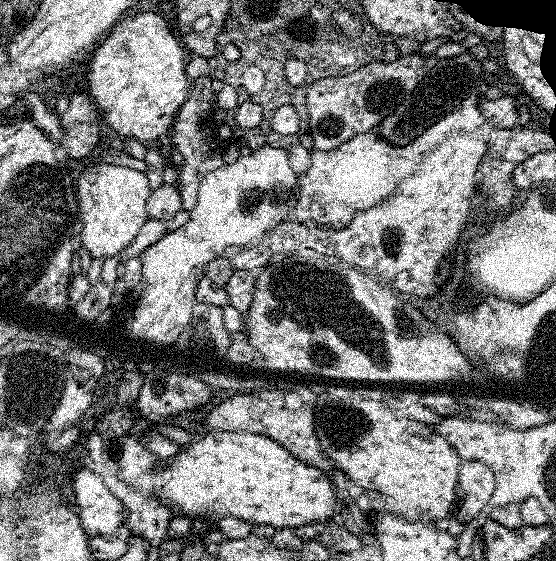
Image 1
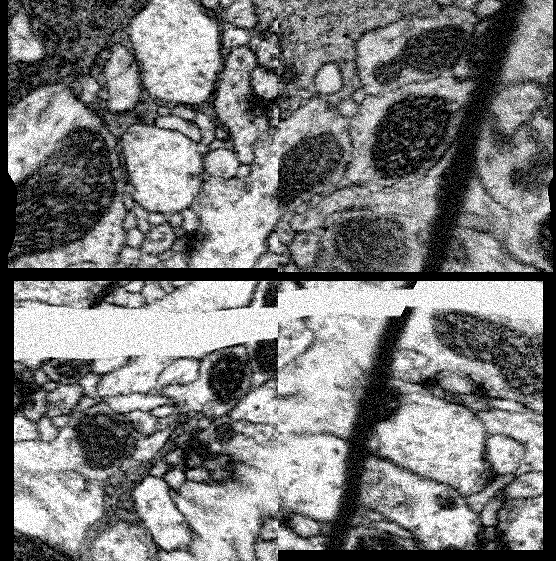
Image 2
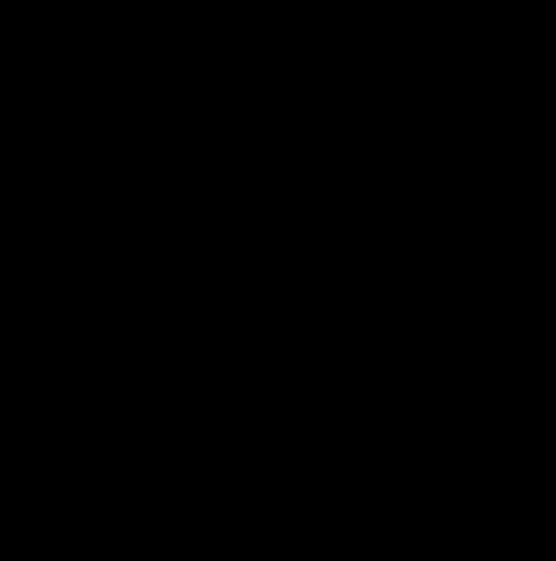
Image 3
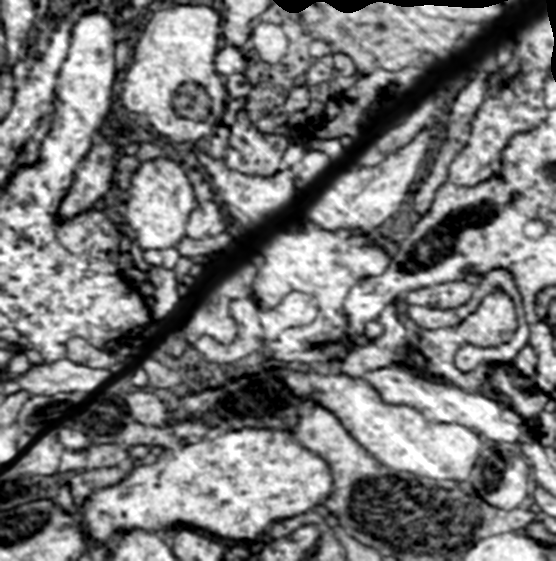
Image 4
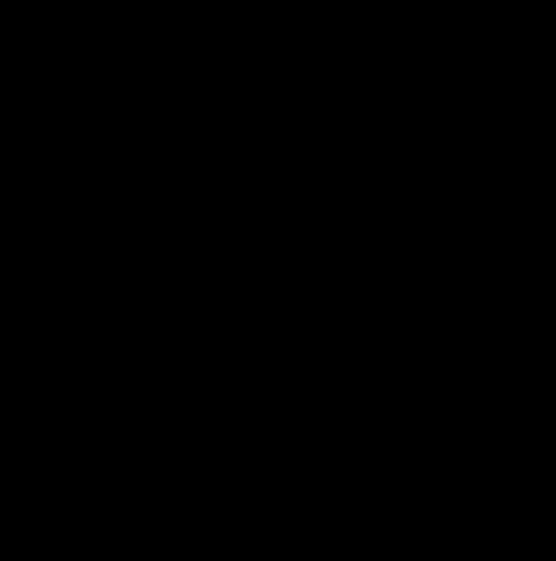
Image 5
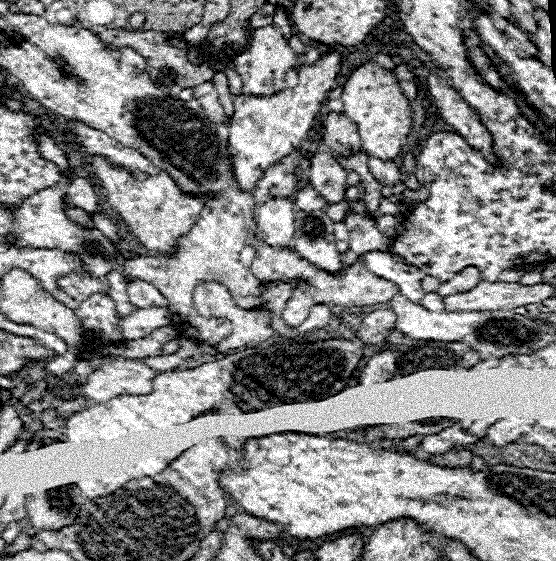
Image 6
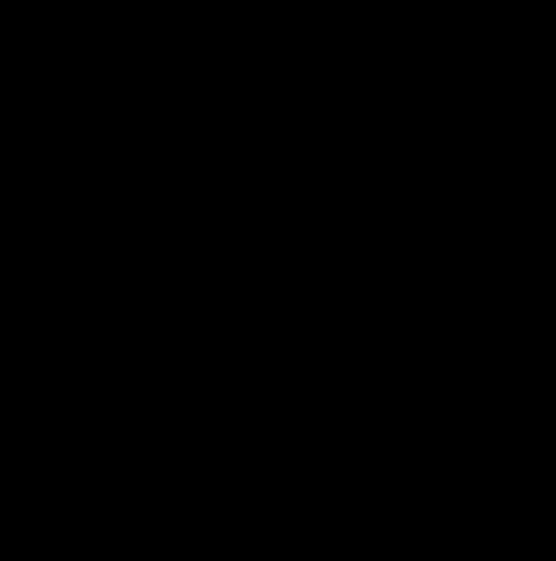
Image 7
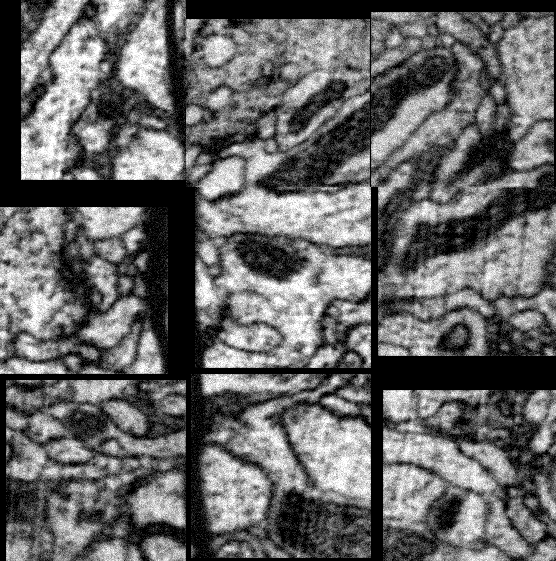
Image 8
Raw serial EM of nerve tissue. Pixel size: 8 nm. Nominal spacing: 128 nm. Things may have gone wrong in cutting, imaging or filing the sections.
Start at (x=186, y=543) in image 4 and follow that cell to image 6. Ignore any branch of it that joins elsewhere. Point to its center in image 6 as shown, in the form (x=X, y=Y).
(x=337, y=554)

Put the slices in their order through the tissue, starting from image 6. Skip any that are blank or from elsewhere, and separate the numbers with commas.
6, 4, 8, 1, 2

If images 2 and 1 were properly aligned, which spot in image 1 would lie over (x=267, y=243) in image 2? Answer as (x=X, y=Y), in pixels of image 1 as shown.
(x=203, y=296)

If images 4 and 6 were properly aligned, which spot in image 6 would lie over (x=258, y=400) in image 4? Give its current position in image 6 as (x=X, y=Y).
(x=266, y=382)

